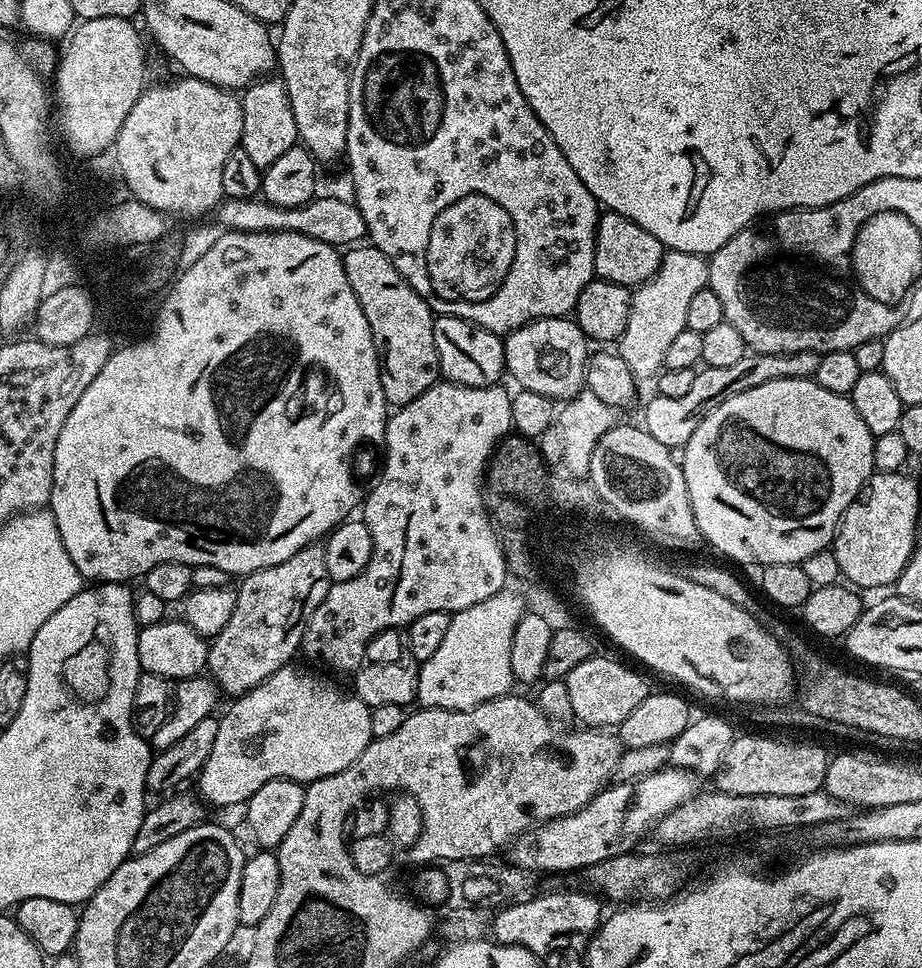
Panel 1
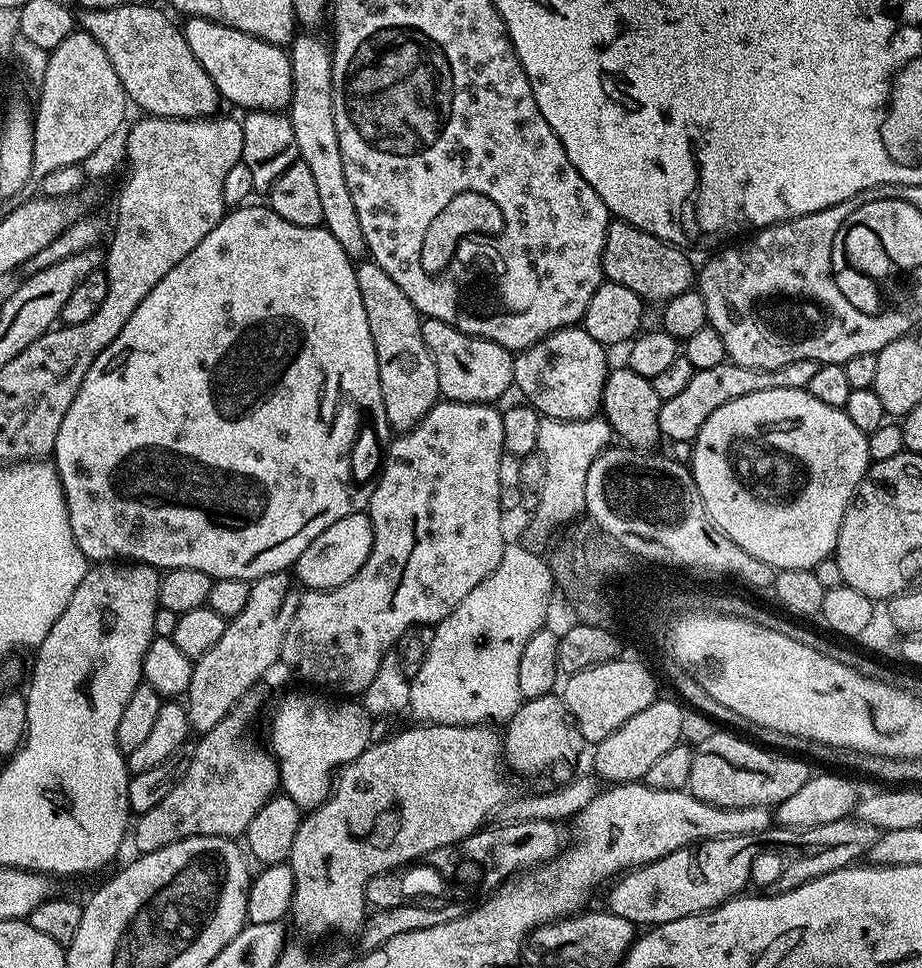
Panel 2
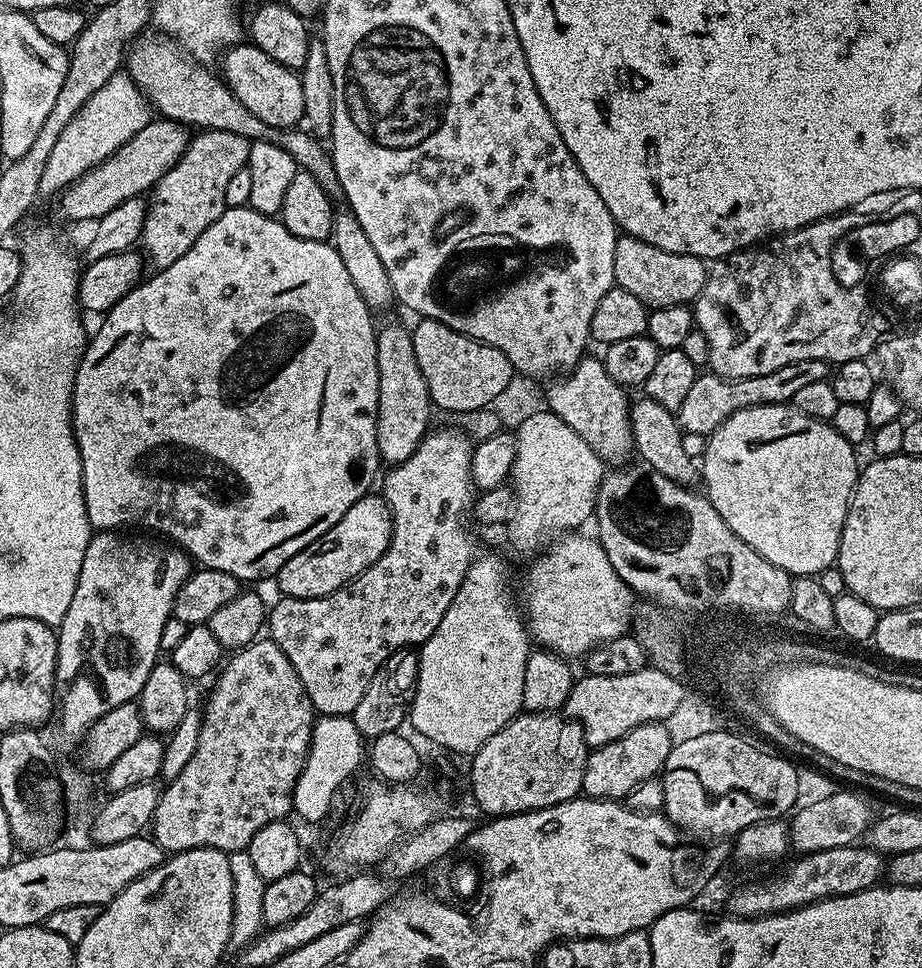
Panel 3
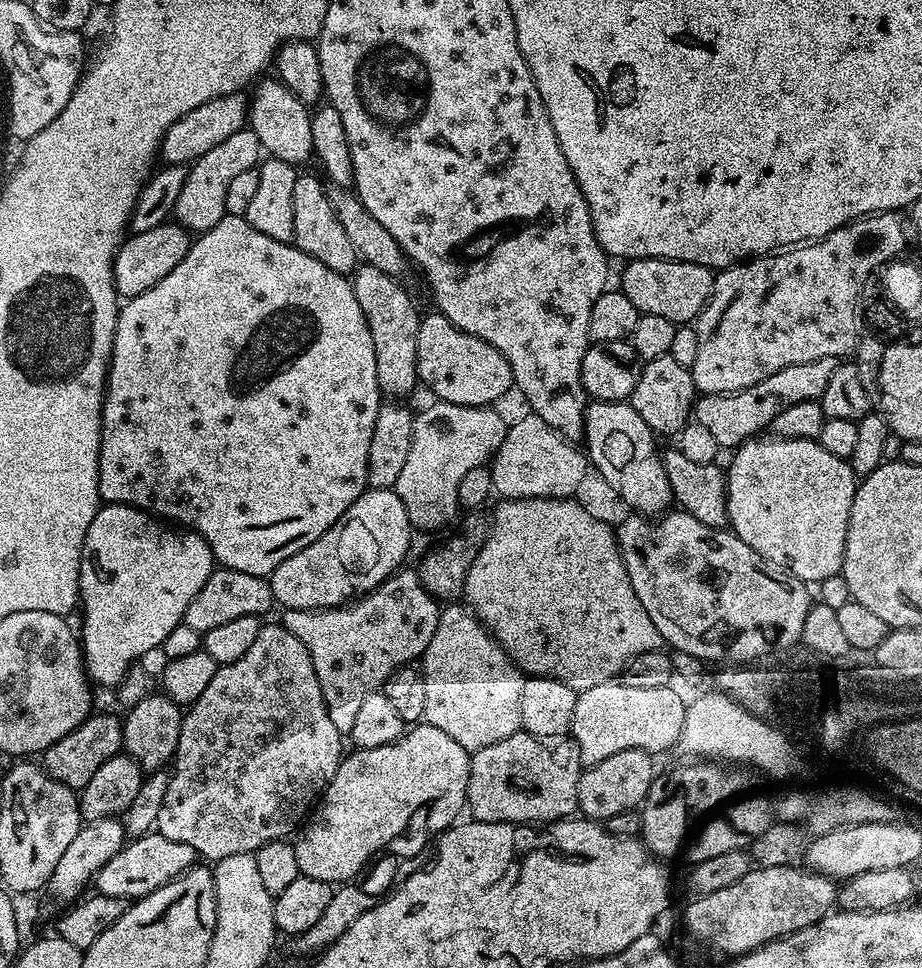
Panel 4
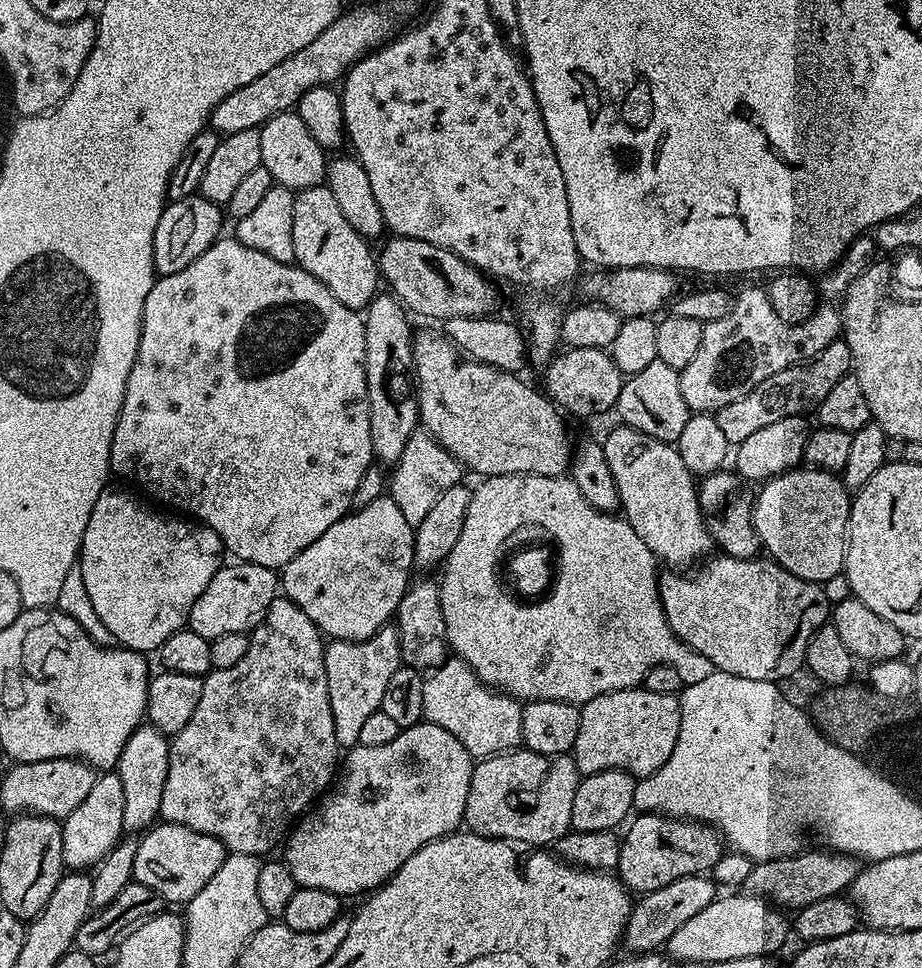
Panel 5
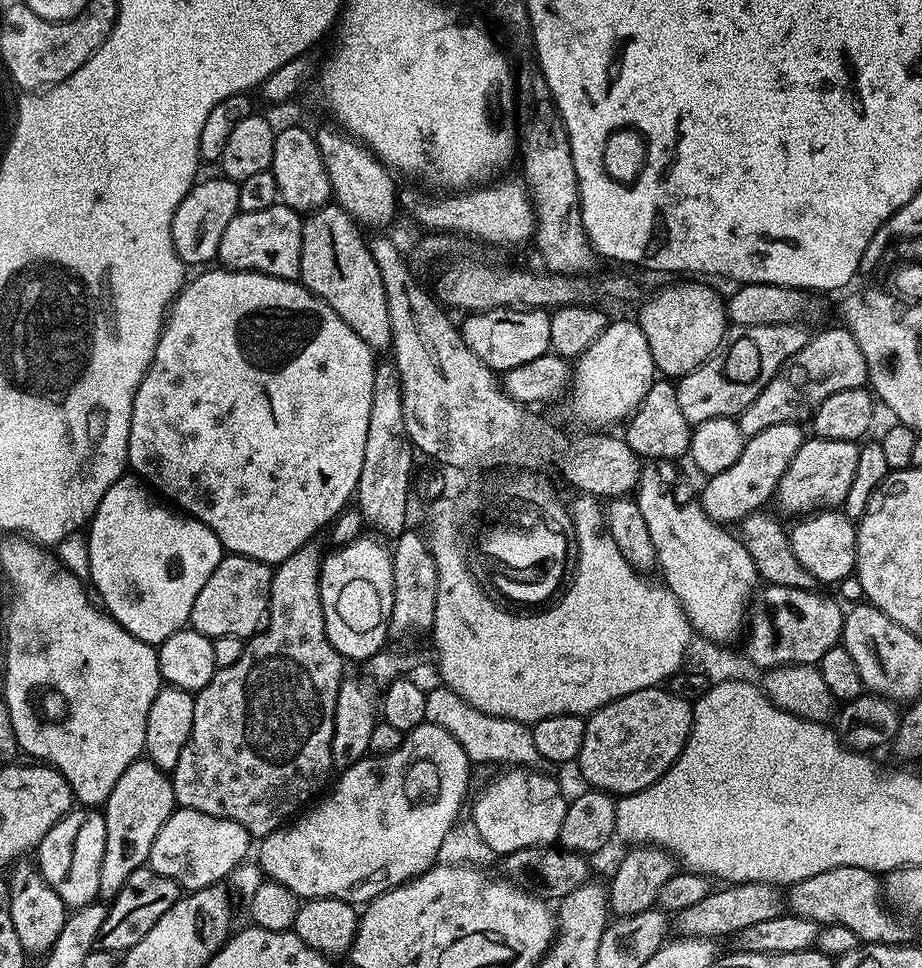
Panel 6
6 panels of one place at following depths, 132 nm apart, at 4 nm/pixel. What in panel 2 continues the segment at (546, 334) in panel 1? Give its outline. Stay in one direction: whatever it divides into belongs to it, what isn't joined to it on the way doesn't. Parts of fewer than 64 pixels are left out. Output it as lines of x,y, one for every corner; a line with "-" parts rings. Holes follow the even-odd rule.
583,326
563,328
557,332
551,332
546,338
542,338
534,346
525,348
522,352
515,353
512,365
514,374
512,379
515,387
520,387
520,392
527,403
533,405
541,417
550,420
585,420
597,415
604,403
604,383
610,371
605,345
594,342
590,334
586,334

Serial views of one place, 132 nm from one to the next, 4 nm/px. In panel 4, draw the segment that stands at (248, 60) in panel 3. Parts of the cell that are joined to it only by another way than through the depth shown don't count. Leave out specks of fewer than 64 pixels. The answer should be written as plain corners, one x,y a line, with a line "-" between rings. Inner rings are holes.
276,78
271,79
261,79
255,85
256,93
251,93
251,130
254,134
258,134
261,149
271,159
303,166
307,160
313,159
312,139
310,138
312,112
309,105
303,104
301,100
294,98
294,94
290,94
290,90
283,82

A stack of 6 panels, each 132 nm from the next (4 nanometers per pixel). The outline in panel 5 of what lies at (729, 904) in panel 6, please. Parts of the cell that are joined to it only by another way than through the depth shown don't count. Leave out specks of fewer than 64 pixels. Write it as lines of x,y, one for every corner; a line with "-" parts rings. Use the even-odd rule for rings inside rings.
805,850
795,856
753,863
744,888
753,896
767,898
781,909
799,910
810,906
810,902
822,902
822,898
847,893
860,870
861,865
855,856
831,850

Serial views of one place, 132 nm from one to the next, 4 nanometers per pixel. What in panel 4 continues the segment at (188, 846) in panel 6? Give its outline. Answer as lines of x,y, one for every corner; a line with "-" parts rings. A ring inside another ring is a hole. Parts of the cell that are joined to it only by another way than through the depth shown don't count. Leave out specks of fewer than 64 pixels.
153,830
146,836
129,839
124,849
114,854
114,858
110,858
110,862
106,862
102,870
98,870
94,888
99,895
122,898
125,902
131,902
166,886
166,882
178,878
183,872
190,871
197,860
196,851
190,846
174,842
171,838
166,838
162,833

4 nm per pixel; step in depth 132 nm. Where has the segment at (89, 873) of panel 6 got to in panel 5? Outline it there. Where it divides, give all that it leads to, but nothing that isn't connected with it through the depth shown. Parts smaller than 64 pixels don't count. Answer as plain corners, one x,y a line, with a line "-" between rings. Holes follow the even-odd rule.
108,770
97,775
94,787
86,799
72,811
69,816
62,820
62,858
65,869
68,870
92,870
100,863
105,854
111,850
117,842
125,835
124,823
122,822
122,809
126,801
122,790
122,778
116,775
115,771

